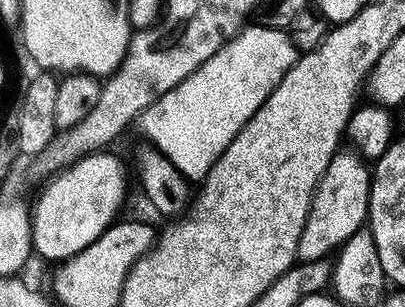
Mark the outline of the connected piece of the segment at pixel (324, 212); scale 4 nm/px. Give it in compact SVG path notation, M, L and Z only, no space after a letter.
M337 150L312 194L306 225L302 229L302 237L298 237L297 260L311 261L331 256L356 230L368 223L368 199L372 195L370 167L355 150L344 150Z

